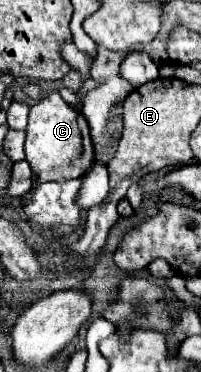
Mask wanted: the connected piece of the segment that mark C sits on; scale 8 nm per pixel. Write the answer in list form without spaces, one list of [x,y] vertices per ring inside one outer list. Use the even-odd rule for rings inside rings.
[[[51,92],[43,96],[37,104],[31,106],[29,124],[27,124],[27,140],[25,140],[25,160],[33,170],[33,186],[43,182],[59,182],[69,178],[81,178],[87,174],[95,162],[95,148],[89,132],[89,124],[85,116],[69,106],[59,92]]]

